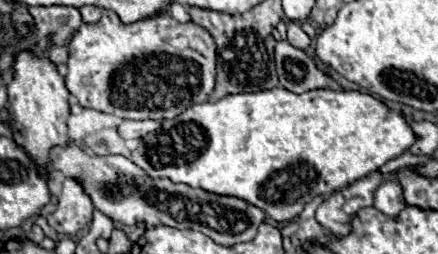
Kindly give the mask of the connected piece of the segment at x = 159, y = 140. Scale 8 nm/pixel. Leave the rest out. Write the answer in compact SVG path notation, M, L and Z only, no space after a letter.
M276 87L276 89L268 89L268 91L258 91L258 93L238 93L238 95L226 95L224 99L216 101L216 103L200 103L200 105L192 105L188 107L184 113L180 113L176 119L168 121L168 125L162 125L158 131L148 133L142 141L142 145L132 151L130 159L140 165L142 169L148 171L150 177L170 177L174 183L186 183L192 187L202 187L210 193L218 193L218 195L236 195L256 207L260 207L266 215L270 215L276 221L292 221L294 217L298 217L304 209L306 203L310 203L316 195L328 195L334 191L340 191L342 187L346 187L346 183L354 183L360 177L370 175L372 171L376 171L378 167L382 167L386 161L396 159L398 155L402 155L406 149L410 149L414 143L414 131L408 123L408 119L404 117L402 111L398 109L390 109L384 101L376 99L374 95L368 93L360 93L360 91L344 91L344 89L312 89L306 91L304 95L296 95L284 87Z

